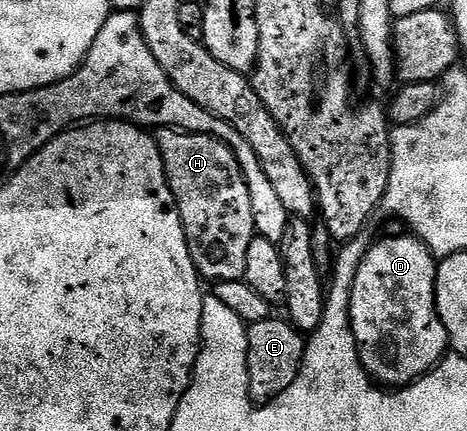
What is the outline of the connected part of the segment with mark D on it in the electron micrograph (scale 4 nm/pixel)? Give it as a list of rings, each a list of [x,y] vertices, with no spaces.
[[[385,236],[382,237],[382,239],[382,242],[374,241],[372,245],[370,245],[369,249],[365,251],[365,259],[359,264],[359,272],[355,276],[355,284],[349,297],[349,323],[353,329],[353,339],[357,345],[357,355],[361,361],[361,366],[369,373],[369,377],[382,387],[400,388],[417,381],[418,378],[429,373],[442,358],[446,357],[447,351],[450,349],[450,344],[447,332],[441,323],[441,318],[437,315],[438,259],[421,243],[421,239],[416,236]]]

